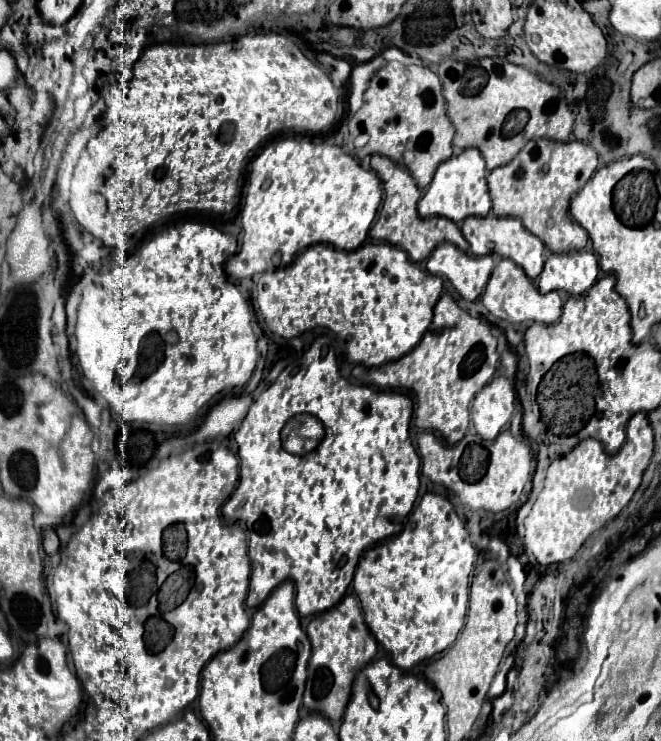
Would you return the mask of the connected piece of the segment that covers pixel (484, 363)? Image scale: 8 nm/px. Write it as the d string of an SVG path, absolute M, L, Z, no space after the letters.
M445 294L435 306L435 316L427 334L413 352L379 368L355 366L353 376L357 382L367 386L405 390L413 394L415 426L433 430L447 444L455 444L465 436L469 426L469 404L475 394L493 378L497 360L497 340L493 338L489 324L471 318L451 296Z

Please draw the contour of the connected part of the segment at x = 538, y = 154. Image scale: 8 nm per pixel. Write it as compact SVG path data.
M529 140L525 148L507 166L495 168L487 182L493 200L493 214L499 218L519 218L533 236L537 236L551 252L583 250L587 232L571 218L569 202L599 168L595 150L579 140L567 144L549 140Z

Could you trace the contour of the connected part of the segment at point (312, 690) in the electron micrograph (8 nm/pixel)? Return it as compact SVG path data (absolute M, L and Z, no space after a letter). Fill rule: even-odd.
M347 594L331 610L317 614L307 626L307 636L311 640L311 658L303 706L309 712L317 712L323 718L331 718L331 722L337 722L343 718L343 710L347 708L345 704L351 698L355 674L375 658L377 642L367 630L363 610L353 594Z

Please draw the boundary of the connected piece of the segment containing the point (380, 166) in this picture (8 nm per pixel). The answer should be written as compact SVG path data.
M371 156L371 170L375 174L379 174L379 178L383 180L383 188L385 188L385 198L383 198L383 206L379 210L379 216L371 228L371 238L379 240L379 242L387 242L393 244L401 250L405 250L409 254L409 258L413 262L423 262L431 256L431 252L435 250L437 244L449 242L453 246L457 246L459 250L467 250L467 242L461 234L459 224L451 222L449 218L419 218L419 212L415 210L419 198L421 198L421 190L417 188L413 176L397 166L393 160L383 158L383 156Z

